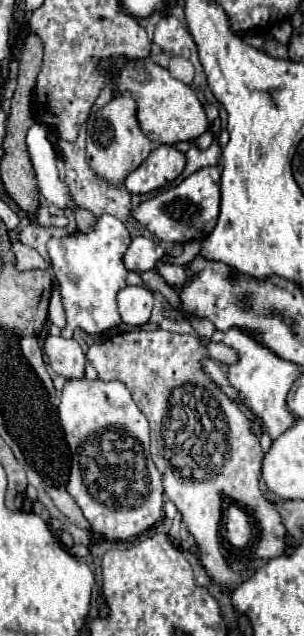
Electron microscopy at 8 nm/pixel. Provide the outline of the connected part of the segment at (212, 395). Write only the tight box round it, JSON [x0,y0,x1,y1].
[87,329,285,593]

